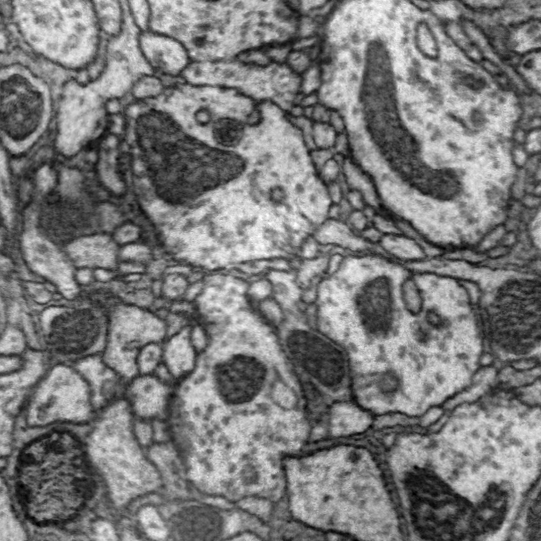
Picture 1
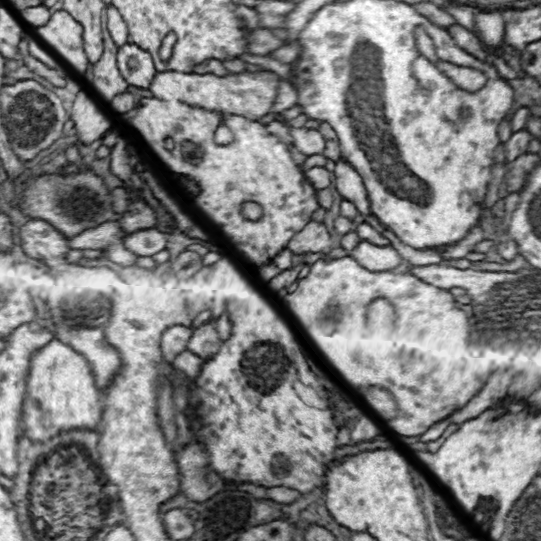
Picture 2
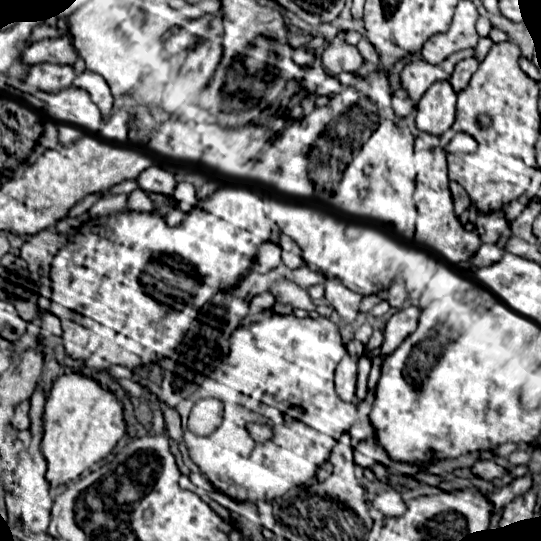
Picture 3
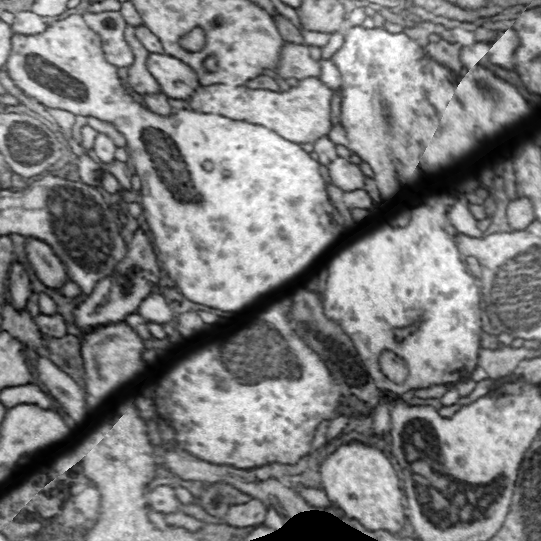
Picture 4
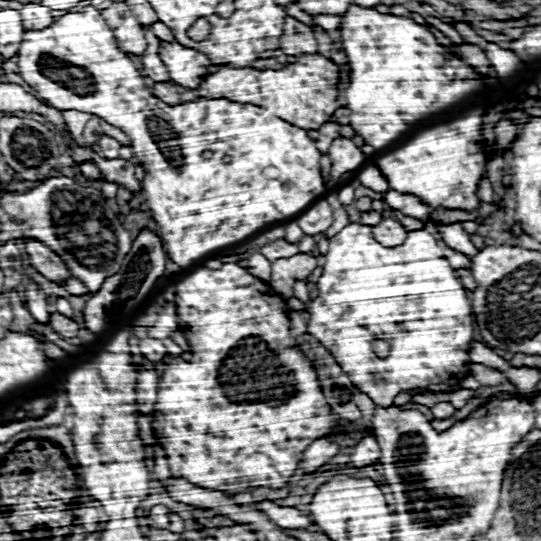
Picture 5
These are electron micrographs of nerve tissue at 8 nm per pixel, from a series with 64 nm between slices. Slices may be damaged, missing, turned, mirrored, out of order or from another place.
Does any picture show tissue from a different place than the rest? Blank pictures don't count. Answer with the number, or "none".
none

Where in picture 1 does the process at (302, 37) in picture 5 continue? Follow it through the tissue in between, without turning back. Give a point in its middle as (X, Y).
(308, 27)

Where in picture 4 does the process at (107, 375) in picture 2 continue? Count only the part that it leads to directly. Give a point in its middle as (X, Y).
(59, 385)

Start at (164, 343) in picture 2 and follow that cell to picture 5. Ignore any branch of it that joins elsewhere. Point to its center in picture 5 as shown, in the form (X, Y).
(155, 351)

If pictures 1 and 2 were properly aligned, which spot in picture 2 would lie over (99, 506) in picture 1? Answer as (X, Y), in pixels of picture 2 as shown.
(117, 518)

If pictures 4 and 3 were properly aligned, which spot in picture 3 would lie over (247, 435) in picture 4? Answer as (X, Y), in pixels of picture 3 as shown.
(83, 303)

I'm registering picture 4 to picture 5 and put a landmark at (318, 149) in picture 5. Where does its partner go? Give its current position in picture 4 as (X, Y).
(320, 167)

